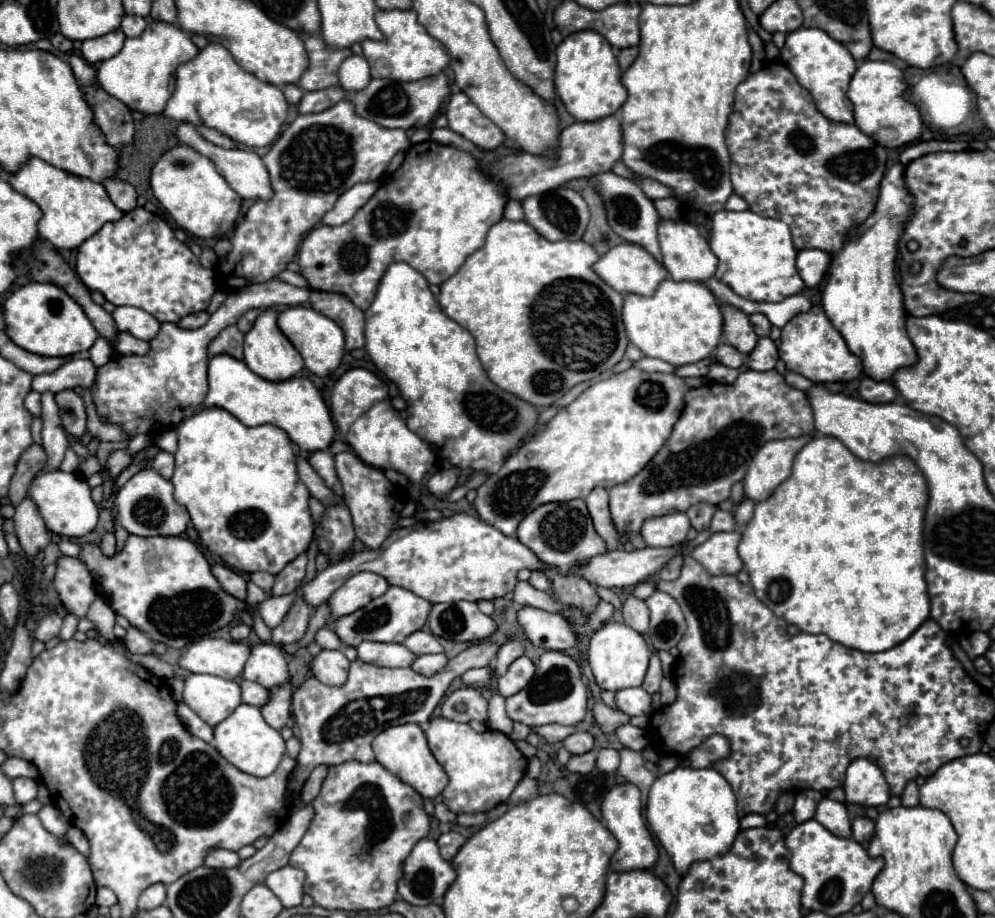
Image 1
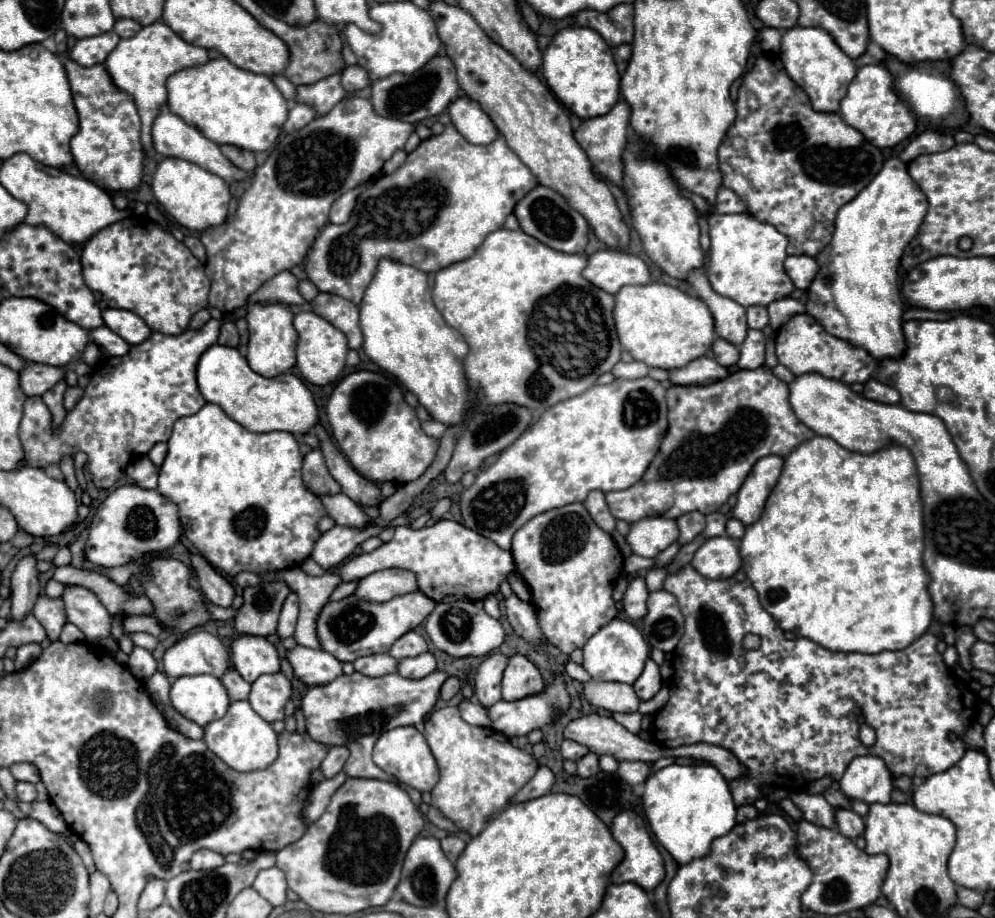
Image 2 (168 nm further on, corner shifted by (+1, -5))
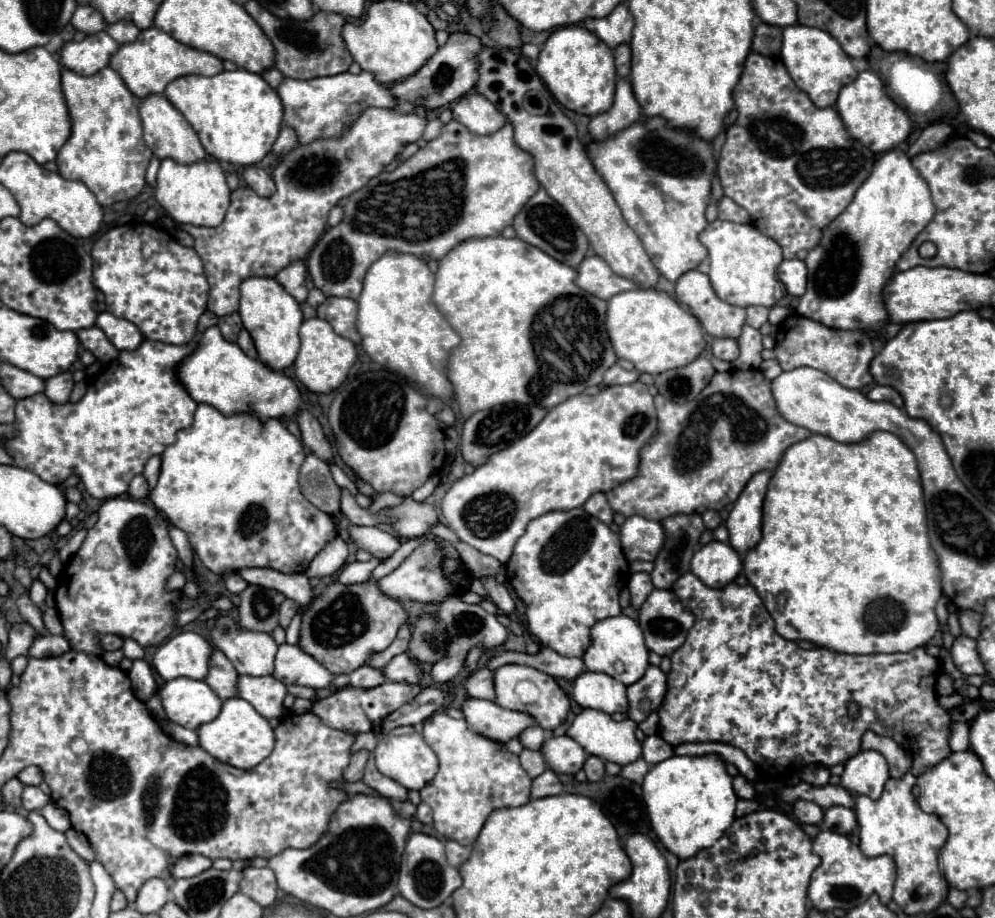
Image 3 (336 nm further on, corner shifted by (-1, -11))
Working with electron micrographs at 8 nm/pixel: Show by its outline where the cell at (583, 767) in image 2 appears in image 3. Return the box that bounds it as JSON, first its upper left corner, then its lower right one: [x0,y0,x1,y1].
[584,757,604,781]

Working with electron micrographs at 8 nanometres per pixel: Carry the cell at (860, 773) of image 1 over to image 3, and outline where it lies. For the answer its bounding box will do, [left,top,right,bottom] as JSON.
[840,751,890,799]

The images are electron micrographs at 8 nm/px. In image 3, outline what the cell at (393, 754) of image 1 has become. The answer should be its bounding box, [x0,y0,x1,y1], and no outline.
[374,727,438,791]

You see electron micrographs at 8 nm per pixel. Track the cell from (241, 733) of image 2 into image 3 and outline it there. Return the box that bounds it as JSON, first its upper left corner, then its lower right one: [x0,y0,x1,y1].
[198,697,274,771]

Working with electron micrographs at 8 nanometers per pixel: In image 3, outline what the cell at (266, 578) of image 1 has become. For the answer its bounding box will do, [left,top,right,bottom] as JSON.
[226,573,248,593]

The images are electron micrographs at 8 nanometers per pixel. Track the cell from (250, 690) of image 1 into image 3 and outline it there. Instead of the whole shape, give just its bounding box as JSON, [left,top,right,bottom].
[204,649,238,699]

